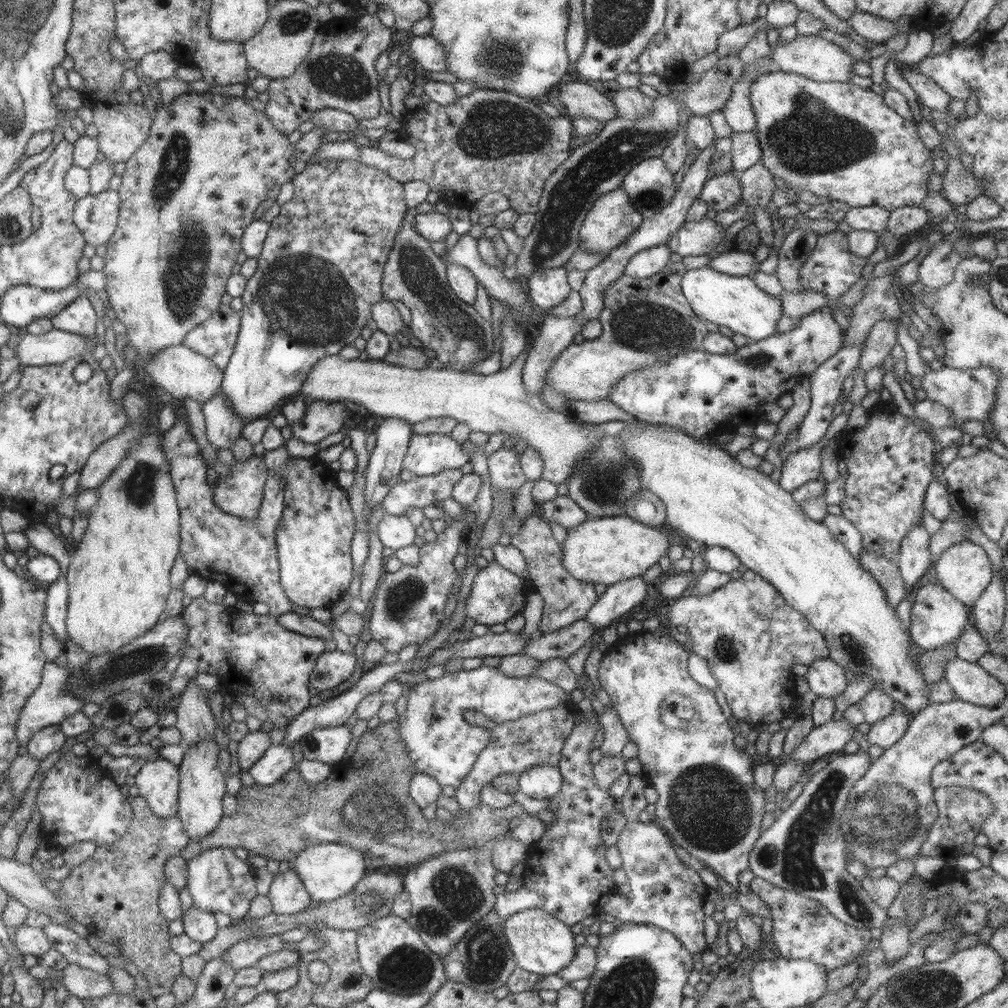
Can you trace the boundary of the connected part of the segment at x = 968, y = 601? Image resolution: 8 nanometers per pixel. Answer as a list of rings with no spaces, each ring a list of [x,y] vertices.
[[[967,540],[949,545],[933,562],[937,583],[965,607],[971,608],[991,580],[992,563],[985,551]]]

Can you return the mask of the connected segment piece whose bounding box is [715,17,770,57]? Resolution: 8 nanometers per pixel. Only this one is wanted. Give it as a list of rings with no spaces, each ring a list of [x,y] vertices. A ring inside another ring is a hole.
[[[757,17],[749,24],[738,24],[735,28],[726,30],[718,36],[715,54],[718,57],[737,57],[739,50],[753,37],[755,31],[759,31],[759,29],[767,30],[769,27],[770,25],[763,17]]]

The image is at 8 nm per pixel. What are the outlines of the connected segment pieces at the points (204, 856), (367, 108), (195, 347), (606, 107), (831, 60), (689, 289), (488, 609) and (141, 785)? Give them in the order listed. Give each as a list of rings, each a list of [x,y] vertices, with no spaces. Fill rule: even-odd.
[[[209,848],[199,852],[187,860],[188,880],[186,883],[192,904],[205,912],[221,912],[231,919],[238,920],[245,916],[249,905],[258,896],[253,881],[253,868],[249,863],[242,862],[233,854],[231,848]]]
[[[375,14],[359,15],[359,17],[333,17],[320,23],[311,49],[303,57],[303,61],[291,75],[282,79],[270,79],[266,90],[269,99],[265,105],[264,114],[267,121],[283,135],[289,135],[303,122],[310,121],[315,110],[319,108],[335,108],[348,112],[356,119],[375,118],[379,114],[380,102],[377,87],[380,84],[375,71],[375,58],[383,52],[391,38],[390,27],[385,27]]]
[[[220,304],[211,316],[187,332],[182,346],[205,356],[223,371],[233,353],[240,328],[241,311]]]
[[[582,79],[569,81],[553,93],[569,116],[594,118],[598,122],[607,122],[616,116],[609,93],[601,93]]]
[[[818,34],[797,35],[787,44],[775,45],[769,57],[777,63],[781,71],[799,74],[819,82],[851,82],[851,75],[855,74],[853,72],[855,59],[847,52],[847,49],[823,39]]]
[[[703,265],[683,272],[679,285],[681,294],[697,317],[717,326],[725,326],[732,333],[747,337],[750,342],[772,336],[783,314],[780,299],[767,295],[747,275],[729,276],[711,269],[709,265]]]
[[[489,557],[487,565],[479,570],[473,577],[465,605],[465,618],[473,619],[475,623],[492,624],[504,623],[507,619],[521,614],[528,590],[524,579],[515,576],[513,572],[503,568]]]
[[[161,757],[157,760],[145,760],[134,779],[138,795],[154,816],[176,816],[179,780],[177,766]]]

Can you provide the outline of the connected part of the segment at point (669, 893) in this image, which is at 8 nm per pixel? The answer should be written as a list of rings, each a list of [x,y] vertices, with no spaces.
[[[631,775],[627,790],[623,793],[623,808],[627,806],[625,800],[631,800],[631,808],[627,808],[627,812],[623,810],[623,817],[626,819],[625,827],[619,834],[615,842],[615,848],[619,851],[621,857],[621,867],[627,876],[626,884],[629,885],[628,896],[621,894],[609,895],[600,904],[599,914],[603,918],[617,919],[620,923],[635,923],[635,924],[648,924],[661,928],[661,930],[670,932],[676,940],[685,948],[687,953],[691,953],[694,958],[706,950],[704,928],[703,928],[703,910],[701,906],[704,901],[708,900],[711,896],[711,891],[708,886],[701,882],[701,878],[697,875],[697,865],[694,867],[687,867],[678,860],[673,848],[670,846],[670,839],[667,834],[652,820],[643,823],[637,819],[637,810],[639,813],[644,810],[646,801],[639,796],[639,794],[631,794],[635,792],[635,786],[645,786],[643,782],[643,775]]]

